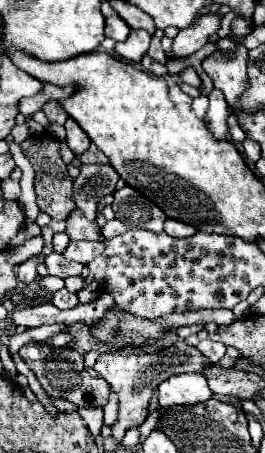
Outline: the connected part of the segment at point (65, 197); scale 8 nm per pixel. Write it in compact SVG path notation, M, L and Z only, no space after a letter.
M42 132L42 134L32 134L30 138L26 138L20 144L20 148L24 150L26 158L32 162L36 170L36 196L38 196L40 210L46 212L52 220L66 220L70 212L76 208L76 202L72 196L72 178L60 156L60 142L52 134Z

